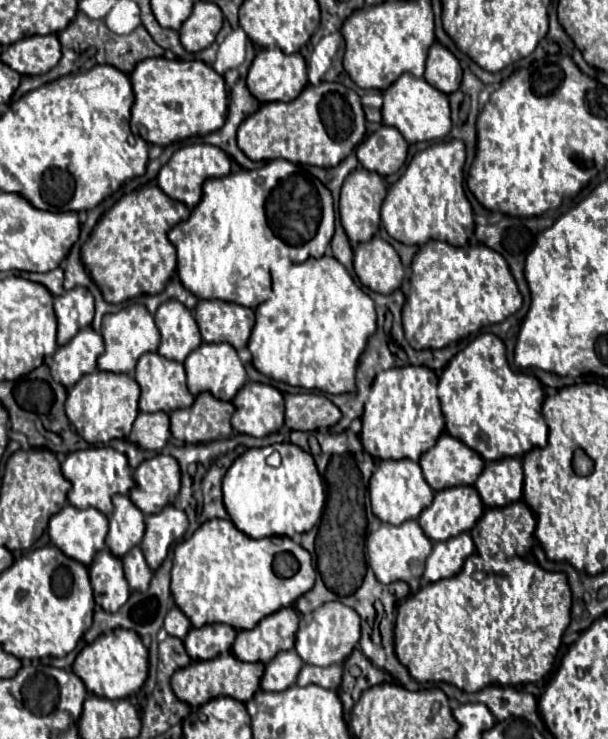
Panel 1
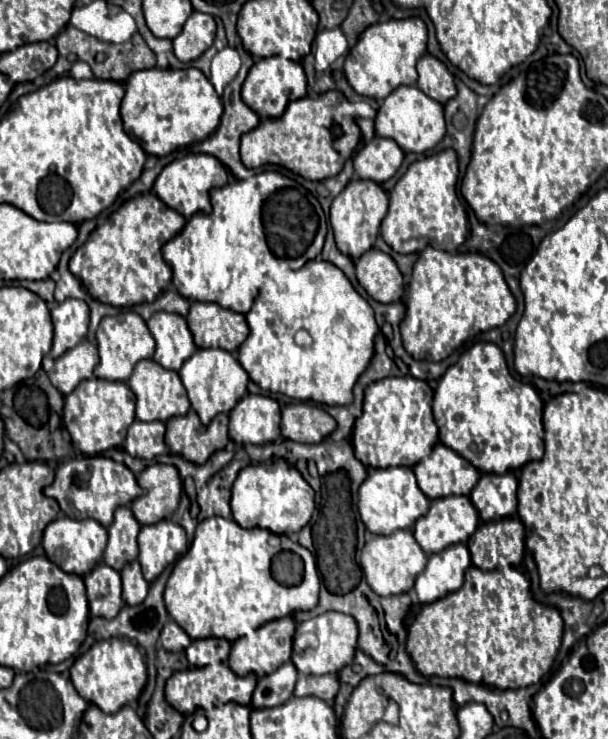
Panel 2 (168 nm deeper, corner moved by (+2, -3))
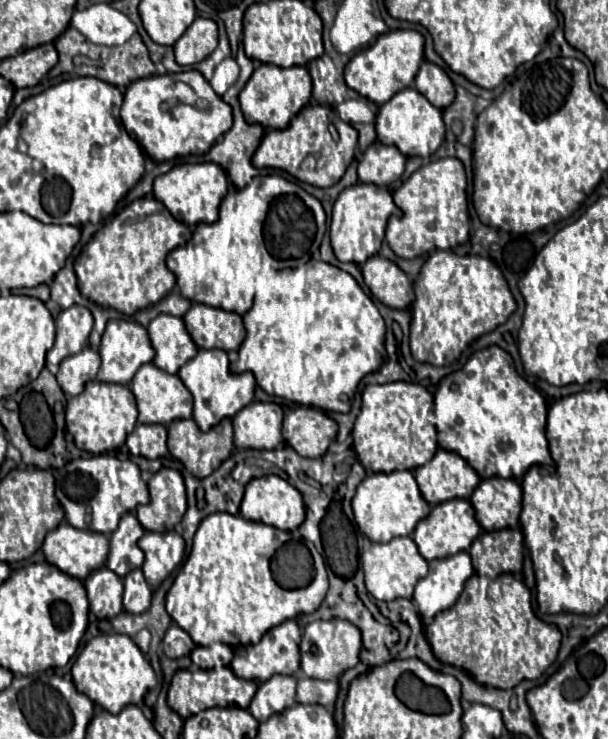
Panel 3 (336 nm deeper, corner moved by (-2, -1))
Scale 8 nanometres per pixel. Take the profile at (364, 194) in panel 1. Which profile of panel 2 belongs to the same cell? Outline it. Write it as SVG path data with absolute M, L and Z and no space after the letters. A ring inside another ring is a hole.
M353 179L347 187L335 197L331 205L331 227L335 233L335 243L341 253L349 255L351 259L361 257L361 253L369 251L379 235L381 219L387 213L387 193L383 187L371 179Z

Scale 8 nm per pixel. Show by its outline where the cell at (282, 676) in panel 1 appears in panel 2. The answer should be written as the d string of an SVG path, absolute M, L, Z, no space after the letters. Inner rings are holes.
M291 661L283 663L273 673L269 673L257 681L251 705L253 707L281 705L281 701L287 701L293 695L295 681L297 681L295 665Z

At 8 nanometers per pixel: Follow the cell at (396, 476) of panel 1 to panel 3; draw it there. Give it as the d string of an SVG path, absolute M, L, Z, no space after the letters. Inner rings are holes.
M411 471L371 473L359 483L351 507L359 531L375 543L387 543L393 537L409 537L417 523L423 521L431 511L429 503L421 497Z

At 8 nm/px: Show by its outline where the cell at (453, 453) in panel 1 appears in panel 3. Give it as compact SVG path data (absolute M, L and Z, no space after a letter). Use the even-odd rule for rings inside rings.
M439 449L435 457L415 469L415 479L423 499L429 505L437 505L449 499L469 499L469 495L479 485L479 475L451 451Z

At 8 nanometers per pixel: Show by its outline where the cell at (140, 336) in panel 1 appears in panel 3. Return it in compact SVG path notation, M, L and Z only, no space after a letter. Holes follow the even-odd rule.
M117 319L117 321L107 323L105 335L101 337L99 355L101 355L101 369L99 369L97 379L109 381L109 383L119 383L119 385L129 385L133 375L137 373L137 369L141 365L153 361L155 351L149 343L147 331L139 323L135 323L131 319Z

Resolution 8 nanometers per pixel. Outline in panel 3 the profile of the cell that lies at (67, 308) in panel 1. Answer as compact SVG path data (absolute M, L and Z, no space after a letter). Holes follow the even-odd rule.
M69 307L57 317L57 337L53 349L47 351L47 363L59 365L65 357L75 355L87 345L93 315L85 307Z

